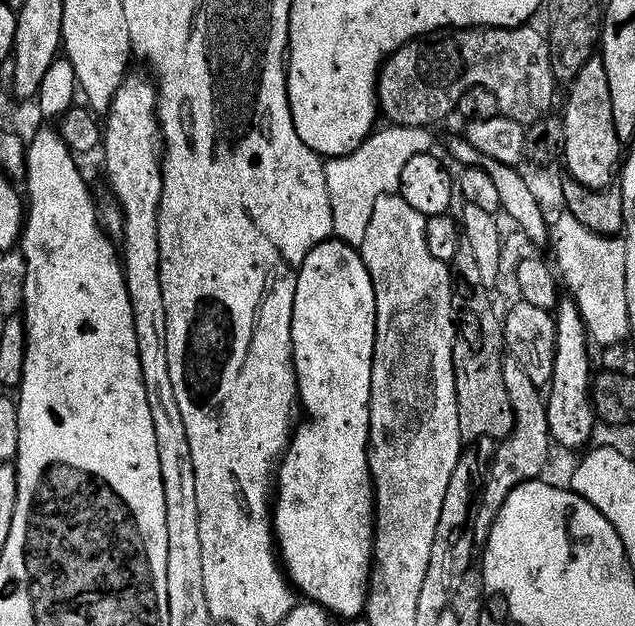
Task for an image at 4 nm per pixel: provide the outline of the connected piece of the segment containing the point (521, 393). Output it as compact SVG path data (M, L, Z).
M506 358L502 365L502 379L505 391L509 394L509 403L514 411L514 425L511 433L502 438L494 448L488 464L484 490L480 496L478 511L474 515L474 539L477 543L484 542L495 521L497 511L503 506L509 491L522 482L540 478L548 459L551 448L548 431L548 415L546 400L540 388L529 379L521 365L514 358Z

